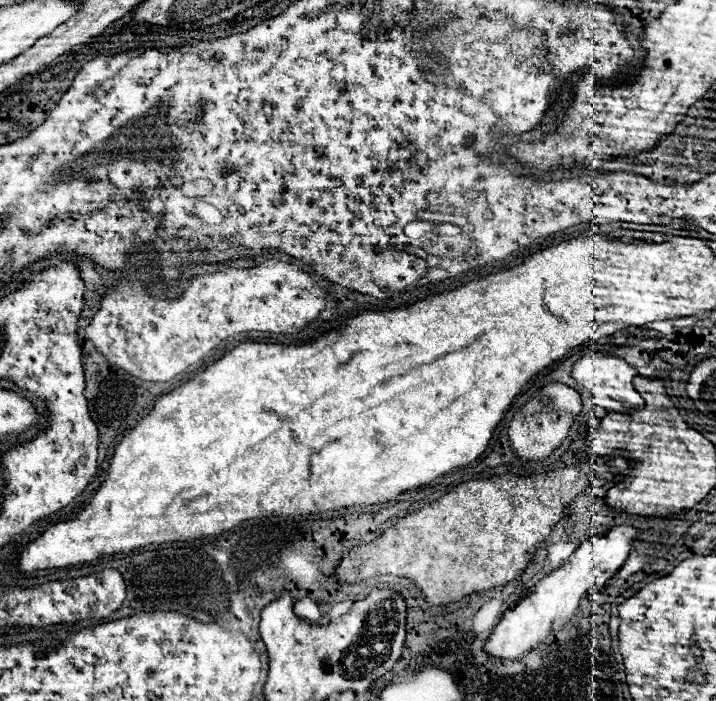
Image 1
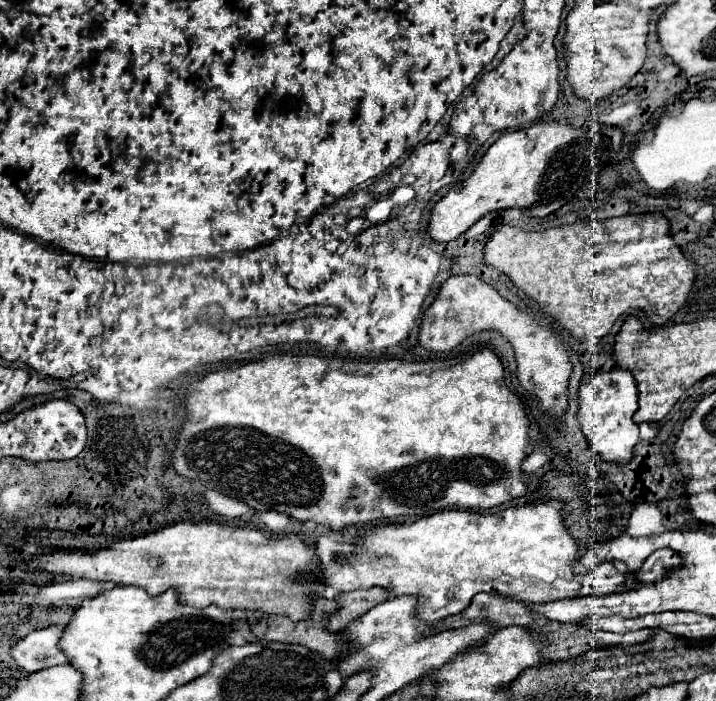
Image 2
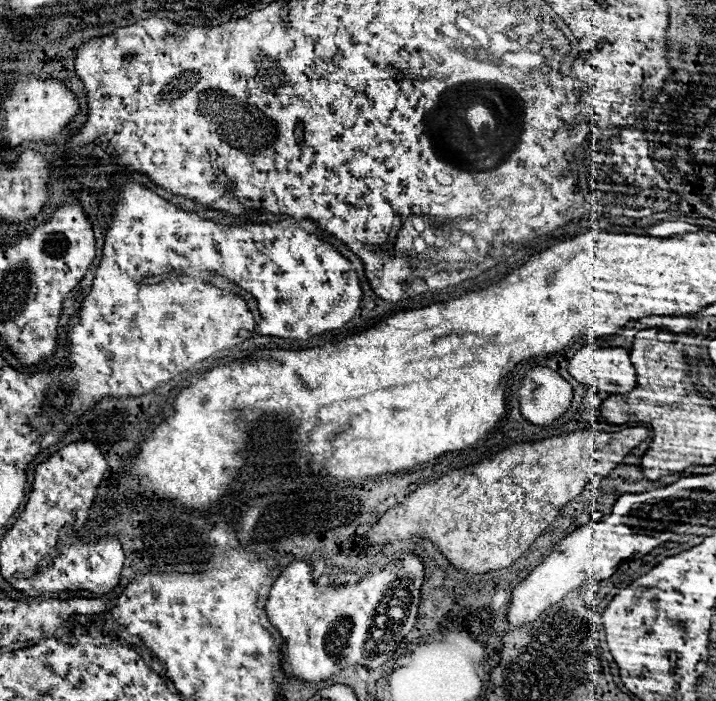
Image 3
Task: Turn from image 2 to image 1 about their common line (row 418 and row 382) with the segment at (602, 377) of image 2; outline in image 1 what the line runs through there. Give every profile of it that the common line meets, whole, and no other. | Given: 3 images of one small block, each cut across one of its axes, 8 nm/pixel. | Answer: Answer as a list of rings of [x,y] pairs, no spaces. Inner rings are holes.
[[[584,356],[578,362],[574,362],[572,378],[582,384],[590,394],[596,406],[604,408],[606,412],[618,412],[618,414],[632,414],[644,406],[644,400],[640,392],[634,390],[634,376],[638,372],[628,366],[622,358],[616,356]]]

